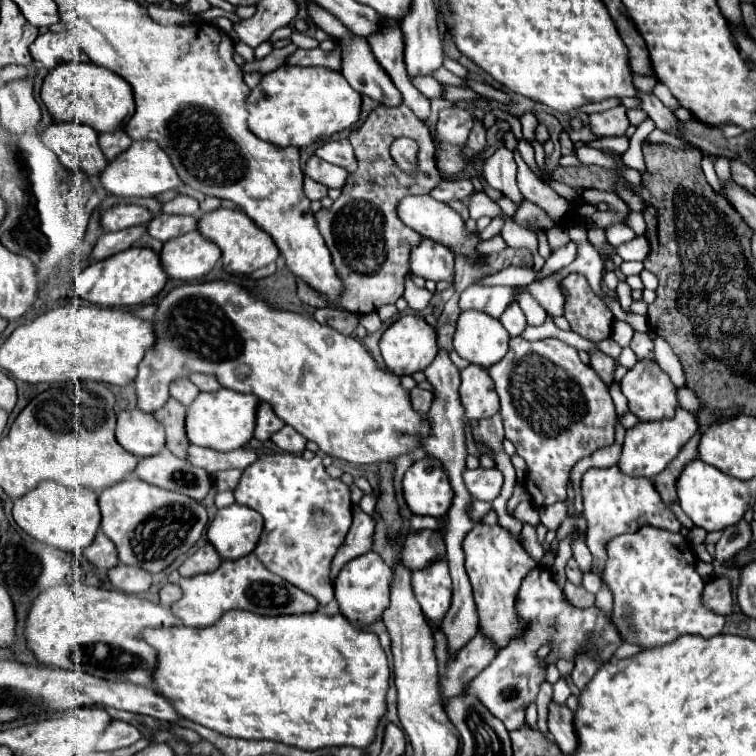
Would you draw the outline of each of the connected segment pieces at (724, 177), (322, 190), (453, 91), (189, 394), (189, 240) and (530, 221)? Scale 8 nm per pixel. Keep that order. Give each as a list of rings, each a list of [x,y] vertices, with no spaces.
[[[725,158],[717,159],[715,161],[715,171],[717,171],[717,177],[725,183],[731,183],[731,167],[729,167],[729,161]]]
[[[305,177],[303,191],[305,191],[305,195],[307,195],[311,201],[321,201],[323,197],[327,197],[327,191],[329,191],[329,189],[327,189],[325,185],[321,185],[321,183],[315,183],[313,179]]]
[[[443,84],[443,87],[445,87],[443,98],[452,103],[460,100],[472,101],[481,97],[481,95],[475,93],[470,88],[456,87],[447,84]]]
[[[181,377],[181,379],[177,379],[177,381],[173,381],[173,383],[169,385],[169,393],[171,393],[173,399],[177,399],[177,401],[183,403],[185,407],[189,407],[189,405],[195,401],[199,389],[197,389],[187,377]]]
[[[191,231],[163,243],[159,257],[171,279],[195,281],[203,279],[215,267],[221,251],[215,243],[203,239],[197,231]]]
[[[523,199],[515,211],[515,215],[511,217],[517,225],[521,225],[523,229],[529,229],[533,233],[545,233],[547,229],[553,229],[557,223],[535,203],[531,203],[529,199]]]

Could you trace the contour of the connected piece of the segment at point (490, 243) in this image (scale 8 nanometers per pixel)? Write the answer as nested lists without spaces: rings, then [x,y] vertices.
[[[497,235],[497,237],[493,237],[493,239],[487,239],[487,241],[483,241],[481,245],[479,245],[479,249],[483,251],[483,253],[499,253],[499,251],[503,251],[507,247],[507,243],[505,243],[505,239],[501,237],[501,235]]]

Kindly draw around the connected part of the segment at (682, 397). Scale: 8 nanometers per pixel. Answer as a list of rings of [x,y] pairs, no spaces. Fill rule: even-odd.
[[[679,389],[677,391],[679,395],[679,405],[691,413],[697,413],[699,411],[699,397],[695,397],[695,393],[691,393],[691,389]]]

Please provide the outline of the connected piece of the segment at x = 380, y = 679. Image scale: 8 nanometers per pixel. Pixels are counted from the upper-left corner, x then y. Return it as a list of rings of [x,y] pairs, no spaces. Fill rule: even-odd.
[[[227,611],[215,625],[211,627],[185,627],[177,625],[171,629],[145,629],[143,639],[157,649],[159,663],[155,671],[155,685],[161,695],[165,695],[177,709],[179,715],[191,719],[203,727],[209,727],[221,735],[241,737],[241,739],[271,739],[285,745],[293,745],[299,749],[323,749],[335,745],[353,745],[353,747],[369,747],[375,741],[375,729],[379,727],[381,717],[387,711],[387,689],[389,689],[389,665],[387,655],[379,643],[375,633],[353,627],[341,613],[327,615],[323,611],[301,613],[291,617],[259,617],[247,611]]]

